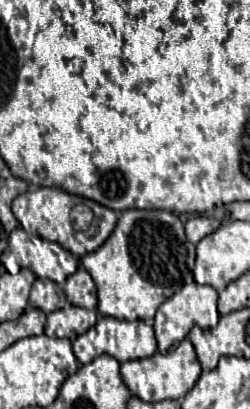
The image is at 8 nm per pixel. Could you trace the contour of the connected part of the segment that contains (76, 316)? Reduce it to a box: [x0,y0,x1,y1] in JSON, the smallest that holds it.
[44,305,96,341]

